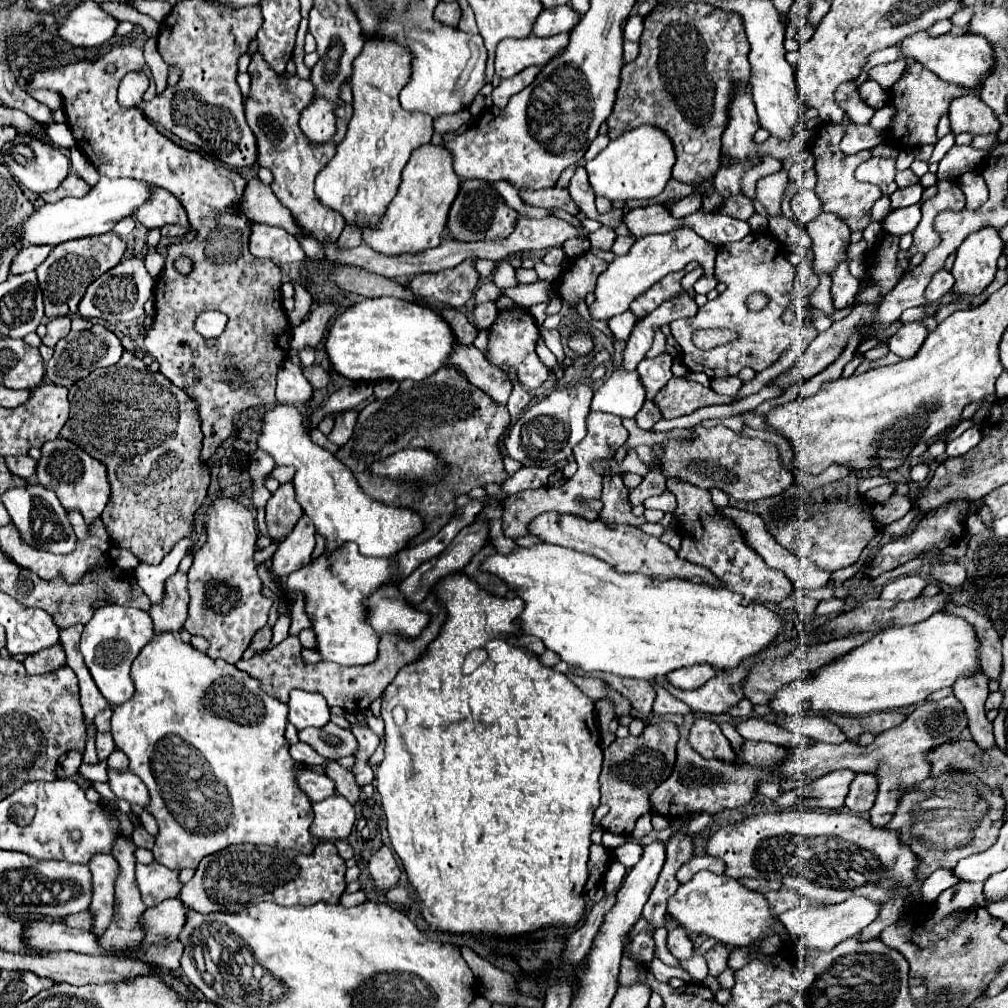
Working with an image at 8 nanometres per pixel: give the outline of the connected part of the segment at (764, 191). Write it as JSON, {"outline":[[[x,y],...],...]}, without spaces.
{"outline":[[[779,170],[777,174],[765,176],[757,182],[757,200],[771,214],[779,214],[779,206],[781,206],[781,198],[783,198],[785,188],[787,188],[787,172]]]}

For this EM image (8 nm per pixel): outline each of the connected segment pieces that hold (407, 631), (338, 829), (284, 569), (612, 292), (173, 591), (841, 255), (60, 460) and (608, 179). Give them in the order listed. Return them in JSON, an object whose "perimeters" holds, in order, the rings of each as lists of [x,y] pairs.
{"perimeters":[[[[383,586],[369,598],[371,606],[371,626],[375,626],[377,634],[403,634],[403,636],[419,636],[419,632],[427,626],[429,614],[417,612],[413,606],[405,602],[399,594],[397,586]]],[[[331,796],[323,802],[315,802],[313,804],[313,824],[311,824],[311,836],[319,838],[319,840],[345,840],[357,820],[355,808],[337,796]]],[[[307,514],[299,518],[293,532],[277,546],[273,554],[273,572],[279,580],[287,580],[291,572],[311,562],[315,548],[315,526]]],[[[677,228],[665,234],[643,236],[633,244],[633,248],[627,254],[617,256],[609,264],[609,268],[599,276],[595,288],[595,302],[589,306],[589,310],[595,318],[609,320],[611,316],[625,312],[639,294],[649,290],[663,276],[667,276],[669,272],[683,270],[693,260],[697,260],[703,266],[705,274],[711,276],[715,270],[715,254],[717,254],[717,246],[713,246],[711,242],[707,242],[705,238],[701,238],[697,232],[689,228]]],[[[175,574],[167,580],[165,598],[161,604],[151,606],[149,616],[153,620],[155,632],[181,632],[187,618],[189,594],[187,594],[187,576]]],[[[821,214],[815,222],[807,224],[807,234],[813,240],[815,252],[815,272],[831,274],[837,262],[847,260],[847,246],[849,246],[849,226],[843,218],[835,214]]],[[[53,440],[47,442],[43,448],[43,458],[37,462],[37,482],[47,490],[53,490],[67,510],[77,510],[85,518],[87,524],[97,520],[109,502],[109,478],[105,474],[105,466],[91,458],[87,452],[79,450],[73,442],[67,440]]],[[[639,126],[609,142],[609,146],[597,154],[597,158],[585,164],[591,188],[597,196],[609,200],[647,200],[659,196],[671,180],[671,168],[675,164],[675,152],[671,140],[651,126]]]]}

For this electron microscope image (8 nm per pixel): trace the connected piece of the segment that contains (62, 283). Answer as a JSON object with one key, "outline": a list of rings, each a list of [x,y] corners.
{"outline":[[[101,234],[95,238],[79,238],[71,242],[63,242],[63,246],[55,246],[51,254],[45,258],[43,266],[37,266],[39,286],[45,296],[45,316],[73,316],[77,314],[77,306],[87,286],[97,280],[101,274],[111,270],[121,262],[125,252],[125,242],[117,234]]]}

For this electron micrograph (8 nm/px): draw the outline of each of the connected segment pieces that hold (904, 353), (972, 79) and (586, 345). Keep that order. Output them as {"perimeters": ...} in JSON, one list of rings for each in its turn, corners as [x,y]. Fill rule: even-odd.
{"perimeters":[[[[909,322],[909,324],[903,324],[903,328],[887,340],[887,346],[897,356],[911,358],[923,346],[927,334],[929,330],[923,322]]],[[[927,32],[913,34],[911,38],[905,38],[901,42],[901,56],[911,56],[923,66],[927,66],[931,72],[935,72],[941,80],[963,86],[963,88],[979,88],[985,78],[995,68],[995,50],[991,48],[989,40],[975,34],[943,34],[943,36],[929,36]]],[[[581,330],[575,332],[575,334],[571,334],[571,338],[569,338],[569,348],[571,348],[575,354],[579,354],[579,356],[587,354],[587,352],[593,348],[591,336],[585,334],[585,332],[581,332]]]]}

